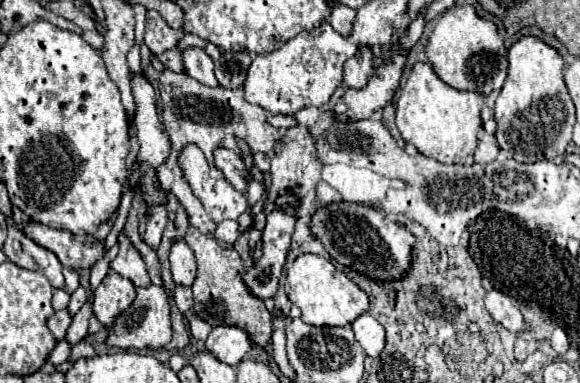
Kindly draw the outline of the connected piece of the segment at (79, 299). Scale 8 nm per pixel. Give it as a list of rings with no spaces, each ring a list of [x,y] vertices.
[[[79,286],[79,288],[71,294],[71,302],[69,302],[67,310],[69,310],[71,314],[77,314],[77,310],[79,310],[85,302],[87,302],[87,290],[85,290],[83,286]]]

